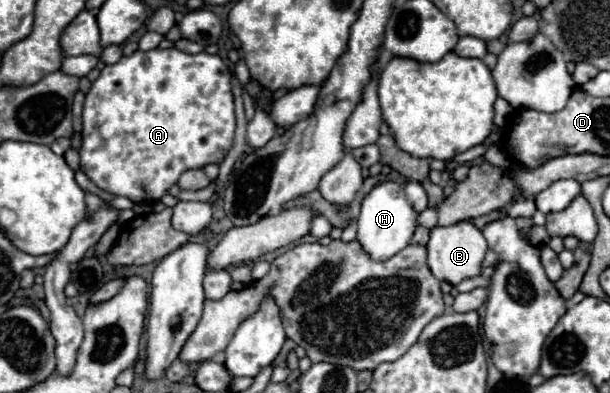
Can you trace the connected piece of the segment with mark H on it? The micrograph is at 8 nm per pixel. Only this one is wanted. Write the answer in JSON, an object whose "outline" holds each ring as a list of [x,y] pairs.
{"outline":[[[385,181],[375,185],[361,203],[361,215],[357,219],[357,241],[373,261],[387,261],[411,243],[415,227],[417,213],[411,209],[403,185],[395,181]]]}

